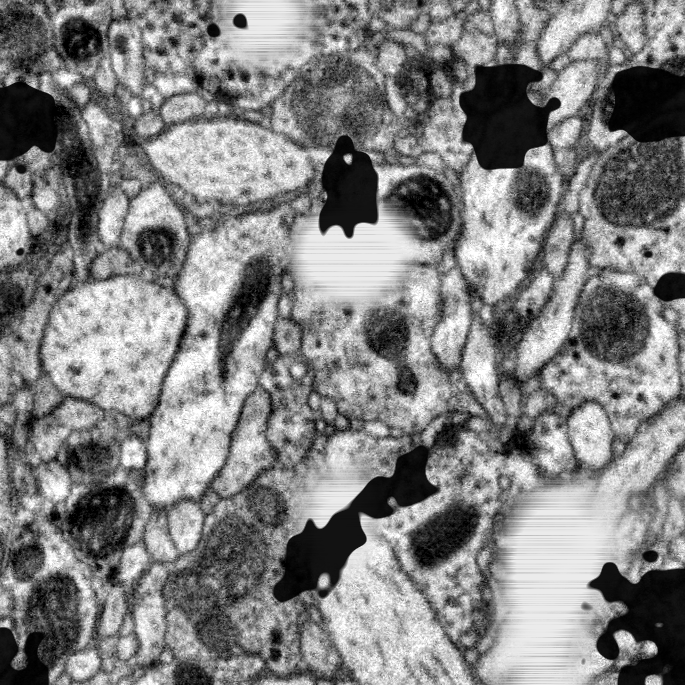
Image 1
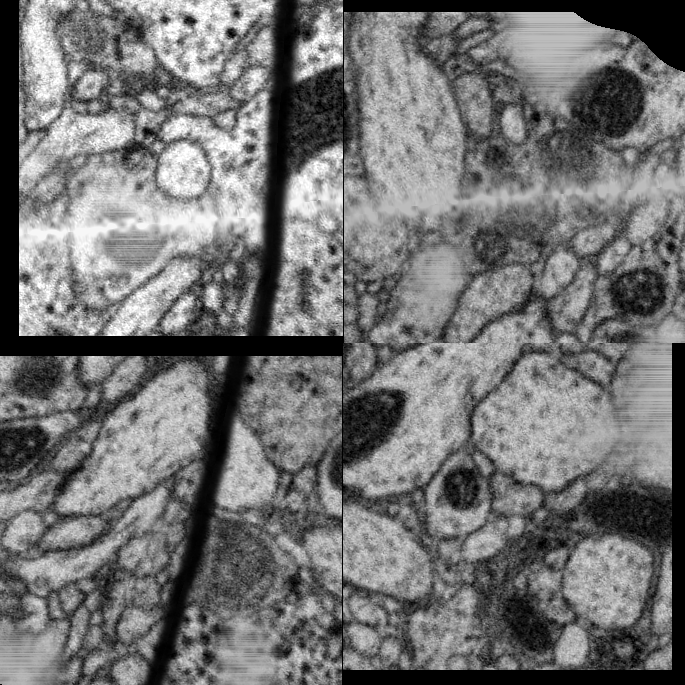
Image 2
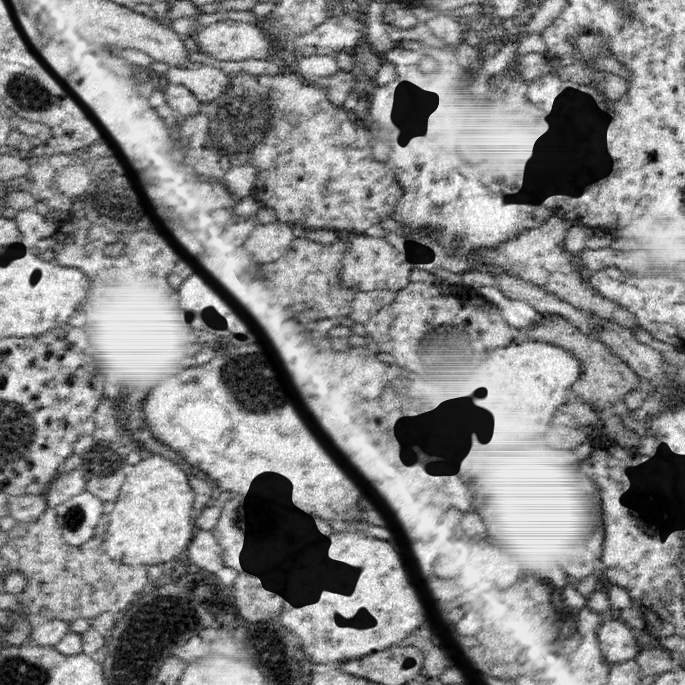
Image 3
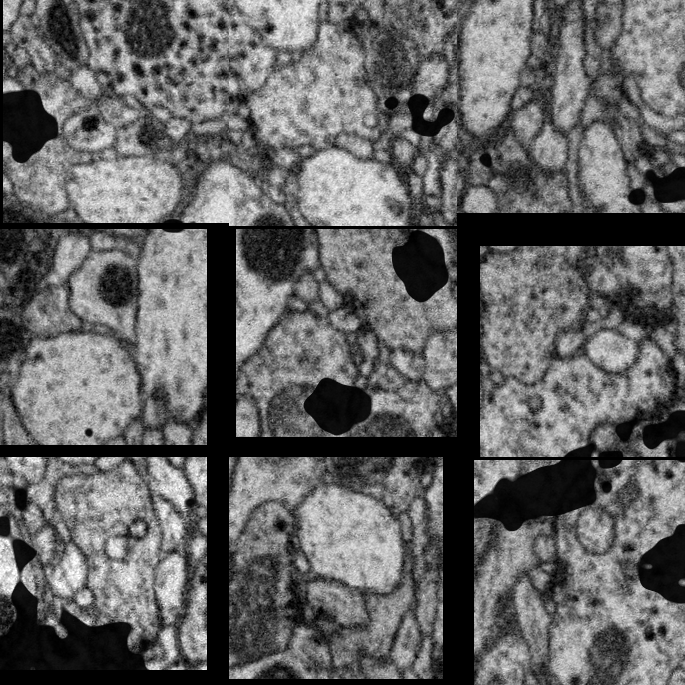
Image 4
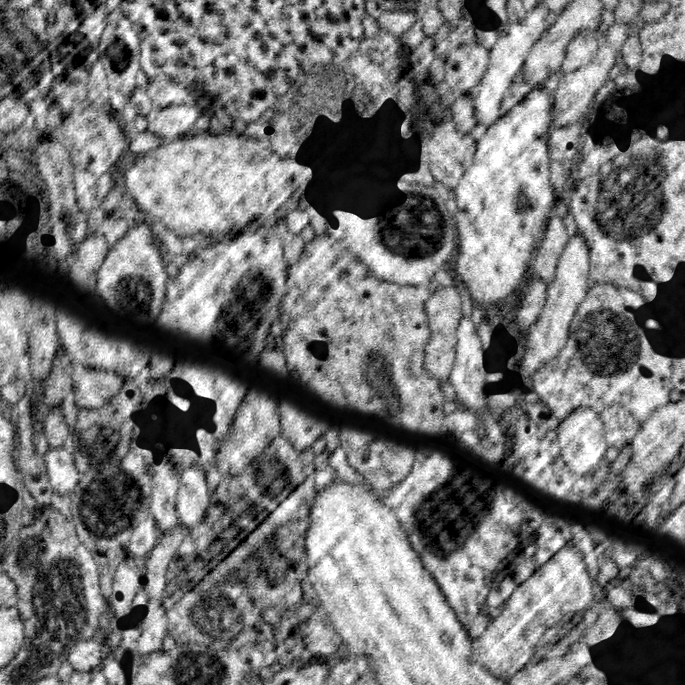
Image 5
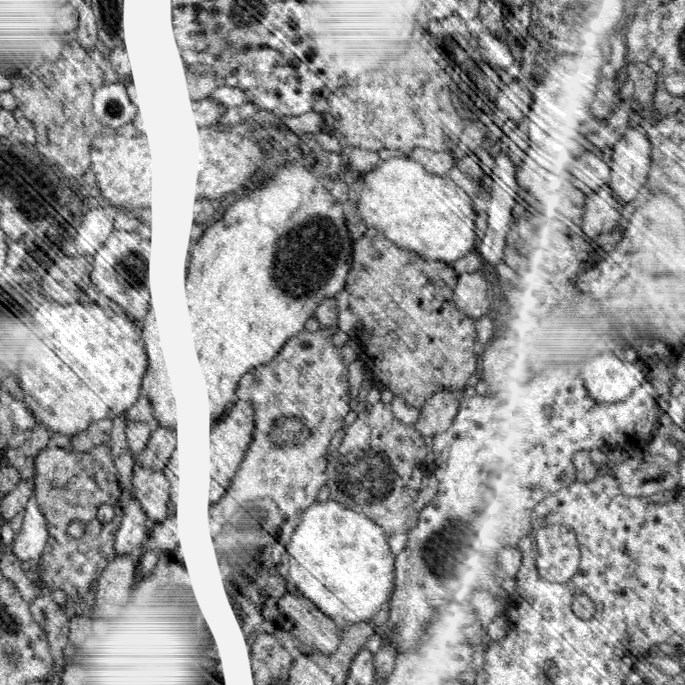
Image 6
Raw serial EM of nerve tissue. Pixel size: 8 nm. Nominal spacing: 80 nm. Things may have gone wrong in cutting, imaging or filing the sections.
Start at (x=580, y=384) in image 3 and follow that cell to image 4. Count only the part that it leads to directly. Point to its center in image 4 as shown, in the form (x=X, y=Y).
(x=387, y=611)

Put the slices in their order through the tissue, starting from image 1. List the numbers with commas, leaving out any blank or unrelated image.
1, 5, 2, 6, 4, 3

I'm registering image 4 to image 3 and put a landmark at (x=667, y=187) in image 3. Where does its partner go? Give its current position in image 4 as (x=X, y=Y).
(x=612, y=613)

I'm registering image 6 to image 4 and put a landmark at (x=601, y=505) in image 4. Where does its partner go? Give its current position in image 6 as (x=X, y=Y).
(x=564, y=535)

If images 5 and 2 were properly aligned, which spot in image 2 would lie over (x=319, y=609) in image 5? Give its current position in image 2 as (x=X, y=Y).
(x=463, y=112)

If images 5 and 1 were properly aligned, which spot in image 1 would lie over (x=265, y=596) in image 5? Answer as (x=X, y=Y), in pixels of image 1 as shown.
(x=260, y=608)

